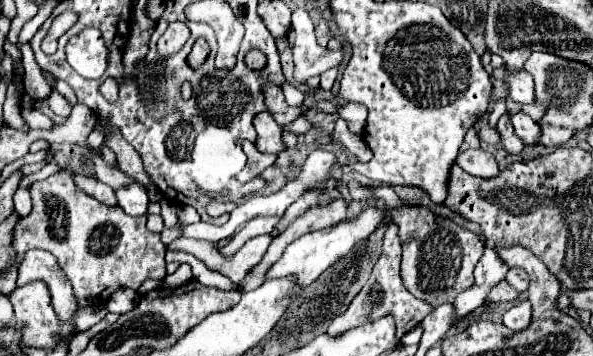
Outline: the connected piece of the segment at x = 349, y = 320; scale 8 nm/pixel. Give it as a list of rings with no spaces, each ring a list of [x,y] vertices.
[[[386,224],[386,232],[384,232],[384,242],[382,242],[382,254],[378,258],[378,262],[374,264],[374,270],[368,278],[368,282],[364,284],[364,288],[358,292],[358,296],[352,300],[352,304],[348,306],[348,310],[340,316],[336,316],[332,320],[332,324],[328,326],[328,332],[332,332],[332,336],[336,332],[346,332],[348,328],[354,328],[356,324],[364,322],[364,320],[376,320],[380,316],[392,314],[396,318],[396,336],[404,336],[406,332],[410,332],[414,326],[418,326],[424,316],[428,316],[432,312],[432,306],[426,304],[424,300],[414,298],[402,284],[400,280],[400,240],[398,240],[398,228],[396,224]]]

